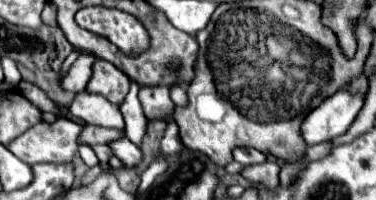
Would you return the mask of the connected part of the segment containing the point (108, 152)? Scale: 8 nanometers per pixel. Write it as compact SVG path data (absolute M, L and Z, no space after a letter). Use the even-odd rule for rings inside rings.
M92 144L92 150L96 152L96 156L98 156L102 166L108 166L110 156L114 156L114 152L112 152L112 148L108 144Z

